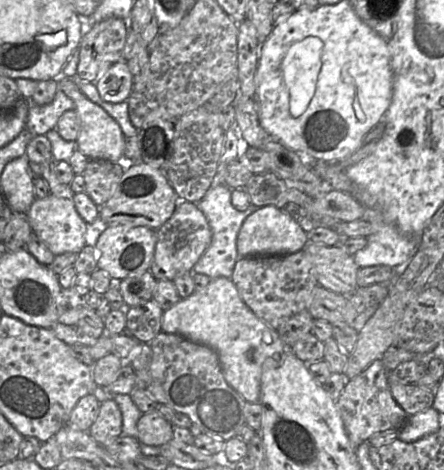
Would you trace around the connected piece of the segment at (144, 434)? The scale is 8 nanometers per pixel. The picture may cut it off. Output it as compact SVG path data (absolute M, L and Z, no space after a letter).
M157 411L145 413L137 423L137 439L141 444L161 447L172 440L174 427Z

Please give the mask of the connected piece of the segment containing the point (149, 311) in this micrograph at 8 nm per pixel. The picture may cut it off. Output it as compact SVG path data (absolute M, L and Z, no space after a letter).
M152 299L127 308L126 327L139 343L150 343L162 330L164 310Z

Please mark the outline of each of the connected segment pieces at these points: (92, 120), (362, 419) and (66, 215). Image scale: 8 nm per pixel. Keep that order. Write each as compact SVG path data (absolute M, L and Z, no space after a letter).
M61 77L58 87L75 103L75 111L79 117L80 132L77 138L77 149L89 160L122 162L124 151L124 135L118 123L99 105L90 101L79 89L74 79Z
M382 359L374 360L364 371L347 381L337 407L342 417L344 427L354 449L370 439L372 435L387 430L400 430L409 416L393 398L389 384L388 373Z
M54 195L36 199L27 215L32 231L55 256L79 253L86 246L88 225L76 211L73 199Z

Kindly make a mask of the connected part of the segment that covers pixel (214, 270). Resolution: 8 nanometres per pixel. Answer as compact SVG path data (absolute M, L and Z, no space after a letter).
M226 184L211 186L205 196L197 203L211 227L212 240L208 249L194 265L192 273L204 274L211 279L232 277L234 266L240 258L236 246L238 233L245 219L258 207L250 204L245 211L236 210L231 203L231 192L232 189Z

